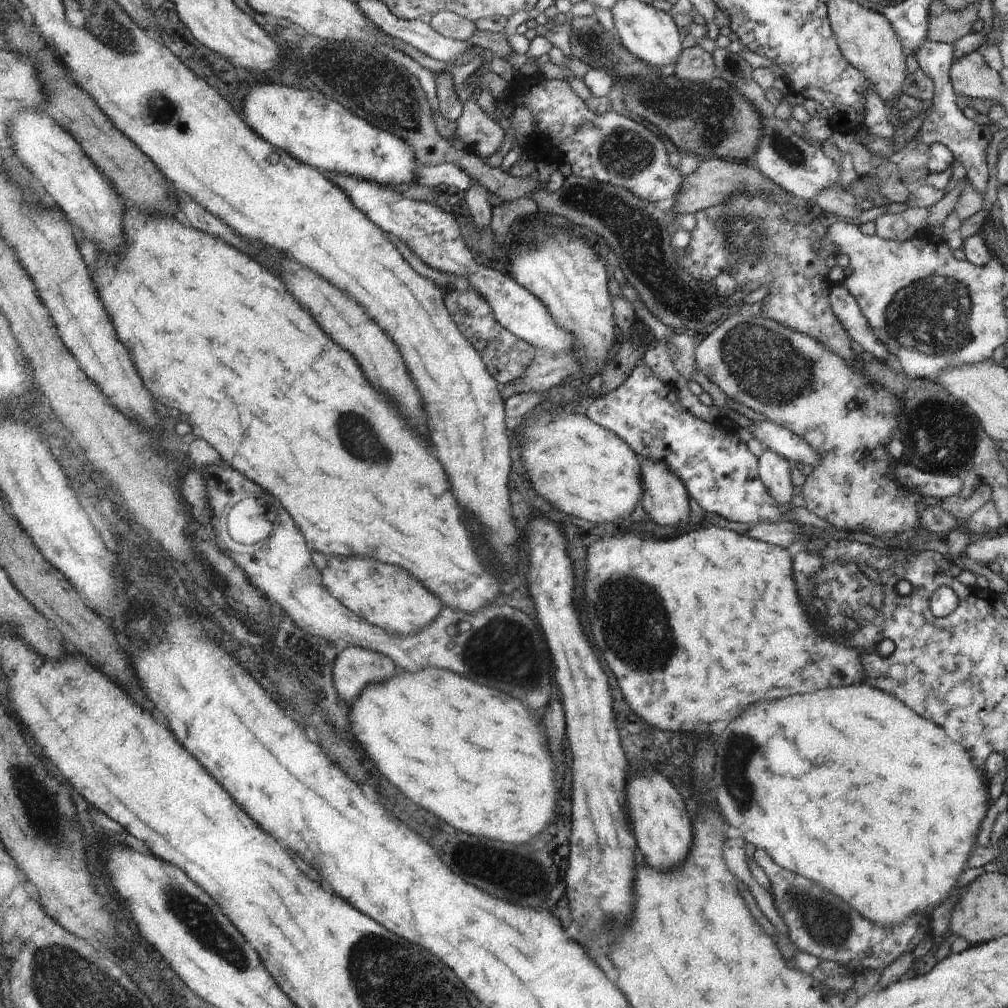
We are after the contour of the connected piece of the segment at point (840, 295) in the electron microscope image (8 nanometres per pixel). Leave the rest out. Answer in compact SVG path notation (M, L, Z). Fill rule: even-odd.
M837 282L829 284L827 288L827 302L837 318L837 322L843 326L851 342L857 342L873 360L885 362L887 358L887 348L875 338L867 318L861 314L855 298L849 294L849 290Z

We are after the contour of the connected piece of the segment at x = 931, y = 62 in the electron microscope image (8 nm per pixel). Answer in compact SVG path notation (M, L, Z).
M925 42L917 54L915 54L915 62L919 64L919 70L925 72L925 76L933 82L933 100L931 106L927 108L929 114L925 116L921 128L919 128L919 138L917 138L917 146L919 144L943 144L949 148L951 158L959 164L963 164L965 174L967 174L967 182L983 194L985 184L987 184L987 144L993 136L993 130L987 124L975 124L973 120L967 120L961 114L961 108L957 106L957 92L951 86L949 80L949 70L953 64L953 46L951 44L937 44L937 42Z

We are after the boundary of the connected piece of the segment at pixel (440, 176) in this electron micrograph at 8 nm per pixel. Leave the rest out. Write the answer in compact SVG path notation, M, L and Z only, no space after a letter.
M419 164L417 176L421 186L449 188L449 190L457 190L461 196L475 184L475 180L457 164L441 164L441 166Z

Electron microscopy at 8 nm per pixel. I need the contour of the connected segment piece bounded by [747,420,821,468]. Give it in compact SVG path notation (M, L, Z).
M753 422L753 426L749 428L749 432L753 440L757 440L761 444L763 450L775 452L781 458L789 460L791 464L801 462L803 466L817 466L821 460L815 454L815 450L811 446L807 446L807 442L803 442L799 436L795 436L793 432L781 428L779 424L773 422Z

